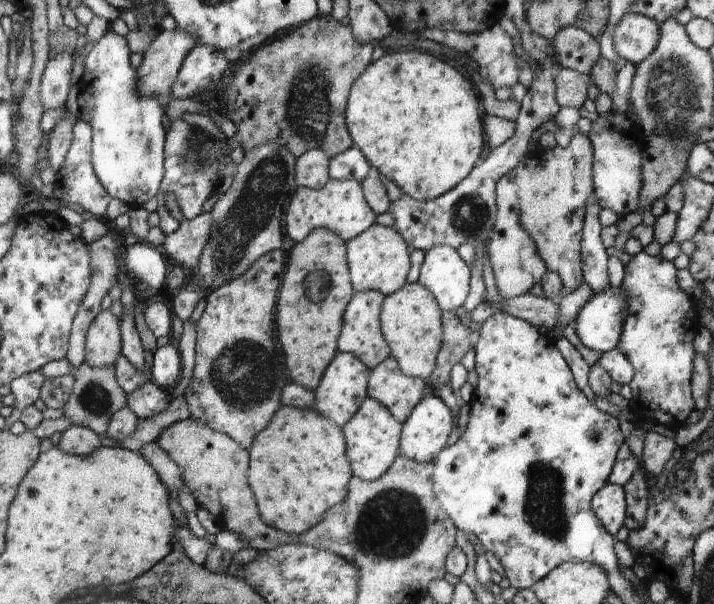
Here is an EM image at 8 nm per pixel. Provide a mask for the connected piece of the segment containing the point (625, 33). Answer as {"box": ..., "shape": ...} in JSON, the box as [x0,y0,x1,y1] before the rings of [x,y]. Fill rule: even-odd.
{"box":[613,12,662,64],"shape":[[[628,12],[613,30],[613,47],[620,58],[640,64],[652,55],[662,38],[662,27],[651,17]]]}

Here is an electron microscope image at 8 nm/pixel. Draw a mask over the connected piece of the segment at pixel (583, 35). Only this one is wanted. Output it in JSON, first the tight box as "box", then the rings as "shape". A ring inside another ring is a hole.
{"box":[552,25,600,74],"shape":[[[565,25],[552,42],[560,68],[589,74],[592,64],[600,58],[598,39],[583,29]]]}

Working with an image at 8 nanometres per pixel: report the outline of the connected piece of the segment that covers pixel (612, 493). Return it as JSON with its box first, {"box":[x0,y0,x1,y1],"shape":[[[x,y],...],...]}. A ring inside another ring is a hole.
{"box":[591,483,627,537],"shape":[[[606,483],[591,500],[595,515],[613,537],[625,525],[624,520],[627,520],[627,500],[624,500],[627,496],[624,496],[624,489],[617,484]]]}

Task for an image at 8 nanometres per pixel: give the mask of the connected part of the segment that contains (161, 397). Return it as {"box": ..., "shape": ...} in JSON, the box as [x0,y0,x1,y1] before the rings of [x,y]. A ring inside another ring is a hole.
{"box":[128,380,171,419],"shape":[[[153,380],[142,384],[128,396],[128,407],[139,419],[152,418],[155,414],[160,414],[171,401],[171,396],[166,390],[156,386]]]}

